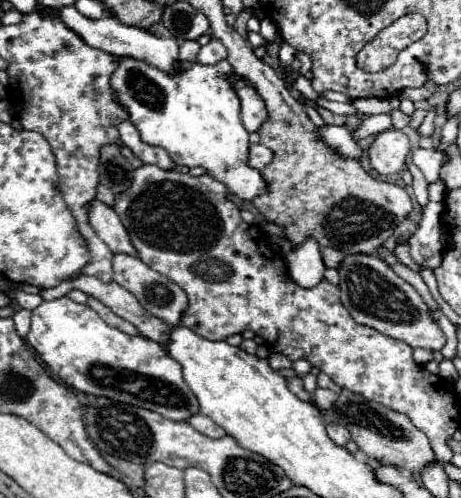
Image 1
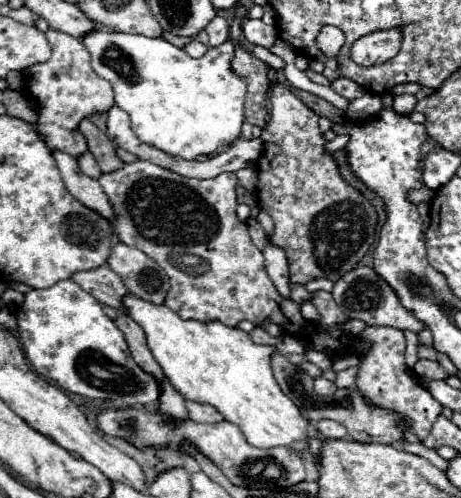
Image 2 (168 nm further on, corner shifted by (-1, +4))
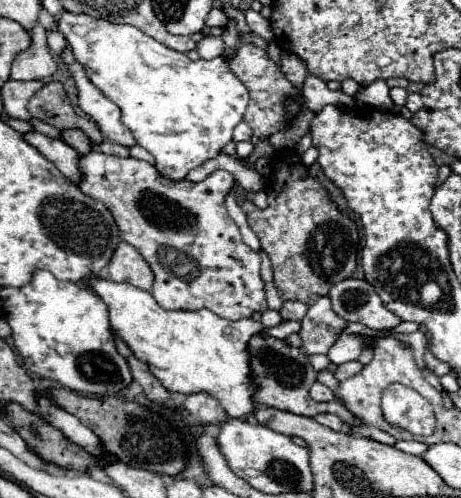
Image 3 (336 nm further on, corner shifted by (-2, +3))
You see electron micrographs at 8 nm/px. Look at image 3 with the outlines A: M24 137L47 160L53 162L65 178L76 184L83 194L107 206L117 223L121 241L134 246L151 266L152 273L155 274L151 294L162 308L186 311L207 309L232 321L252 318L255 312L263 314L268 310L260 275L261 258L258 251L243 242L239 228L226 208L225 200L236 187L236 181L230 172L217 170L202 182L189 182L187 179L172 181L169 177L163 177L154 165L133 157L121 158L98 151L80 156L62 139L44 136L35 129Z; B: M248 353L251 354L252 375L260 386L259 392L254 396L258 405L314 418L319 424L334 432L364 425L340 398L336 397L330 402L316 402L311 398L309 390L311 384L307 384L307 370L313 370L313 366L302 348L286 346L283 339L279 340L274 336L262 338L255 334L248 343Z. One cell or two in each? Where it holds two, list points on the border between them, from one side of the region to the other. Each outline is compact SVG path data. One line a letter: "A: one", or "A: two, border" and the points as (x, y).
A: two, border (80, 156), (78, 158), (80, 171), (79, 186)
B: two, border (314, 418), (319, 413), (333, 413), (343, 423), (345, 428)

